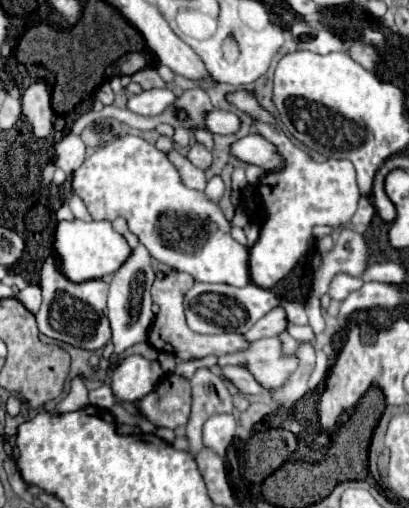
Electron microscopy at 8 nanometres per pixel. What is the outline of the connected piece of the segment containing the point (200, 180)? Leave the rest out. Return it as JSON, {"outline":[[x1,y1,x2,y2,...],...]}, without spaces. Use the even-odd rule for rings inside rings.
{"outline":[[170,151,168,159,176,165,176,169,178,169,178,173,180,173,180,177,182,177,182,181,184,181,186,187,198,189,198,191,206,189,206,175,204,175,204,171,200,171,196,165,192,165,178,151]]}

